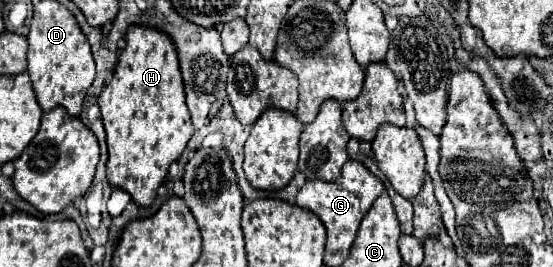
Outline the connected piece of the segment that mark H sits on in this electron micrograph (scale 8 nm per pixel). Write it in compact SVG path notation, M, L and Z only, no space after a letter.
M139 24L127 30L125 48L119 54L113 80L99 96L99 108L107 132L109 182L127 190L135 204L151 206L171 162L181 156L193 136L183 76L179 72L179 58L175 56L171 36L155 32L155 28L139 28Z

